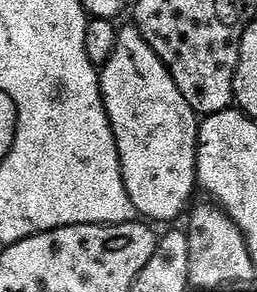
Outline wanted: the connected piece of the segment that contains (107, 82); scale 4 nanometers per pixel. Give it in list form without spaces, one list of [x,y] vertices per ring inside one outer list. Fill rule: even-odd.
[[[135,27],[128,28],[118,28],[117,42],[111,51],[111,59],[107,59],[107,63],[100,70],[101,98],[105,101],[109,126],[115,135],[121,178],[127,187],[127,195],[131,195],[131,203],[135,203],[137,212],[142,218],[150,217],[145,218],[150,222],[173,221],[181,212],[182,214],[186,212],[187,206],[194,200],[193,188],[196,190],[199,185],[197,180],[199,117],[187,103],[187,99],[179,95],[175,79],[171,79],[159,55],[155,55],[155,51],[151,51],[148,43],[141,38],[140,31]]]

